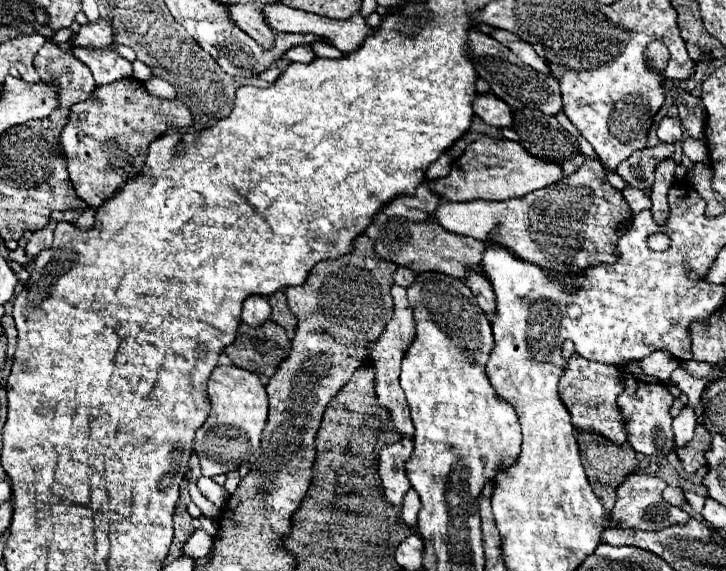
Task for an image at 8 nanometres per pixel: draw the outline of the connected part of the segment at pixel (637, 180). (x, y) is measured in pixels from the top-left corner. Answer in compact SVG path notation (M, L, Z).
M648 148L636 150L632 156L628 156L616 172L622 176L622 180L634 188L648 190L652 186L652 172L654 172L654 162L648 160Z

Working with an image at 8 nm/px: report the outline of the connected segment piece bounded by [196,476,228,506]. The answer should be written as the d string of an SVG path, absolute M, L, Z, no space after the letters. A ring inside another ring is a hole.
M200 478L198 482L196 482L196 486L200 488L200 492L208 498L208 500L212 500L216 506L222 506L226 500L228 500L228 494L226 494L226 490L222 488L222 486L218 486L212 478Z

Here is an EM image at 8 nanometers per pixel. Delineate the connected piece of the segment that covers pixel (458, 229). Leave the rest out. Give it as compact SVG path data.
M586 158L576 174L542 190L530 192L524 198L504 202L442 200L432 214L432 220L442 224L442 228L448 232L476 240L486 240L494 228L500 226L496 240L522 260L552 272L580 274L596 264L612 264L616 260L616 244L632 222L632 210L628 208L620 190L614 186L610 188L602 164Z

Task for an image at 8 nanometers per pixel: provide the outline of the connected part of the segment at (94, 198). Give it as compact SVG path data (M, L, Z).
M124 78L124 80L116 80L112 84L106 86L96 86L92 96L84 102L78 102L70 108L70 116L68 122L62 130L60 142L66 154L66 162L68 162L68 172L70 172L70 182L76 190L76 194L88 204L98 208L100 204L104 204L104 200L108 200L108 196L114 196L122 184L126 184L128 176L136 176L142 170L148 146L152 140L176 130L176 128L186 128L192 124L192 116L190 110L184 106L184 102L180 100L164 100L158 98L154 94L150 94L146 90L146 86L136 80L136 78Z

